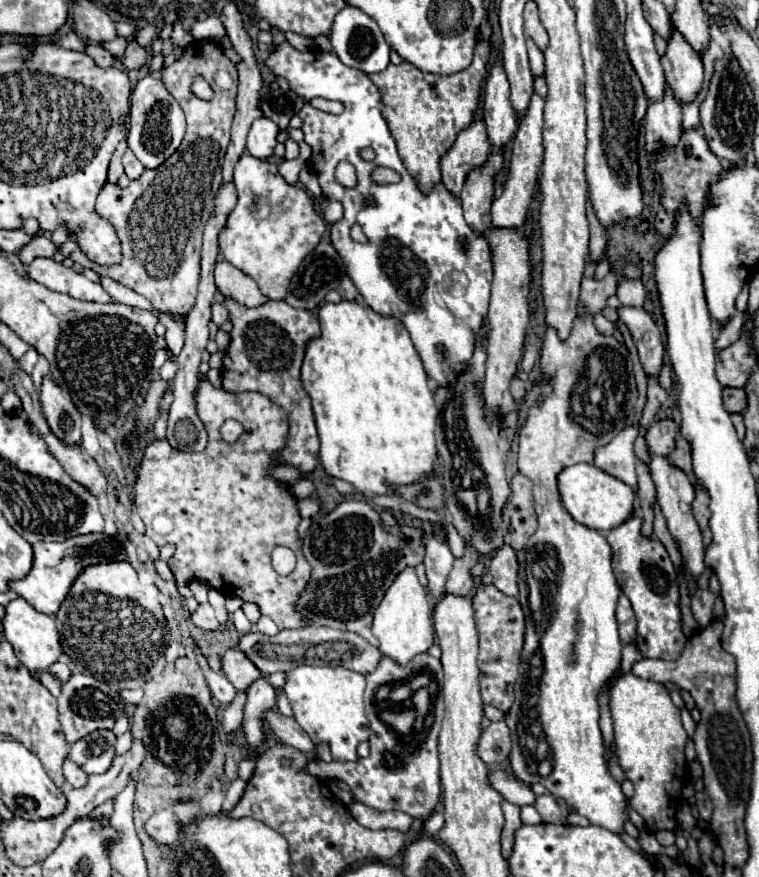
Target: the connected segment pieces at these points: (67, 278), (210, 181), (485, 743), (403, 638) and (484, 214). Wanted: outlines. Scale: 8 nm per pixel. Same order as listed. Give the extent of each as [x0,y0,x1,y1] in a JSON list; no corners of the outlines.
[[27,257,113,303],[61,41,237,319],[475,721,511,765],[373,565,435,663],[461,155,503,235]]

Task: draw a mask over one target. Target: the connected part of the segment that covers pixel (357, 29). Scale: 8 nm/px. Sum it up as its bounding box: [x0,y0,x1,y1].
[329,5,391,75]

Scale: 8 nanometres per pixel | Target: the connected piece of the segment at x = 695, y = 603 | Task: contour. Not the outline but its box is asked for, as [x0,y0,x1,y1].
[691,589,715,627]

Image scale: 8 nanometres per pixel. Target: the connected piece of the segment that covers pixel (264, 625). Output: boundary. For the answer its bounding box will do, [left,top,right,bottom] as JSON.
[257,615,279,635]

